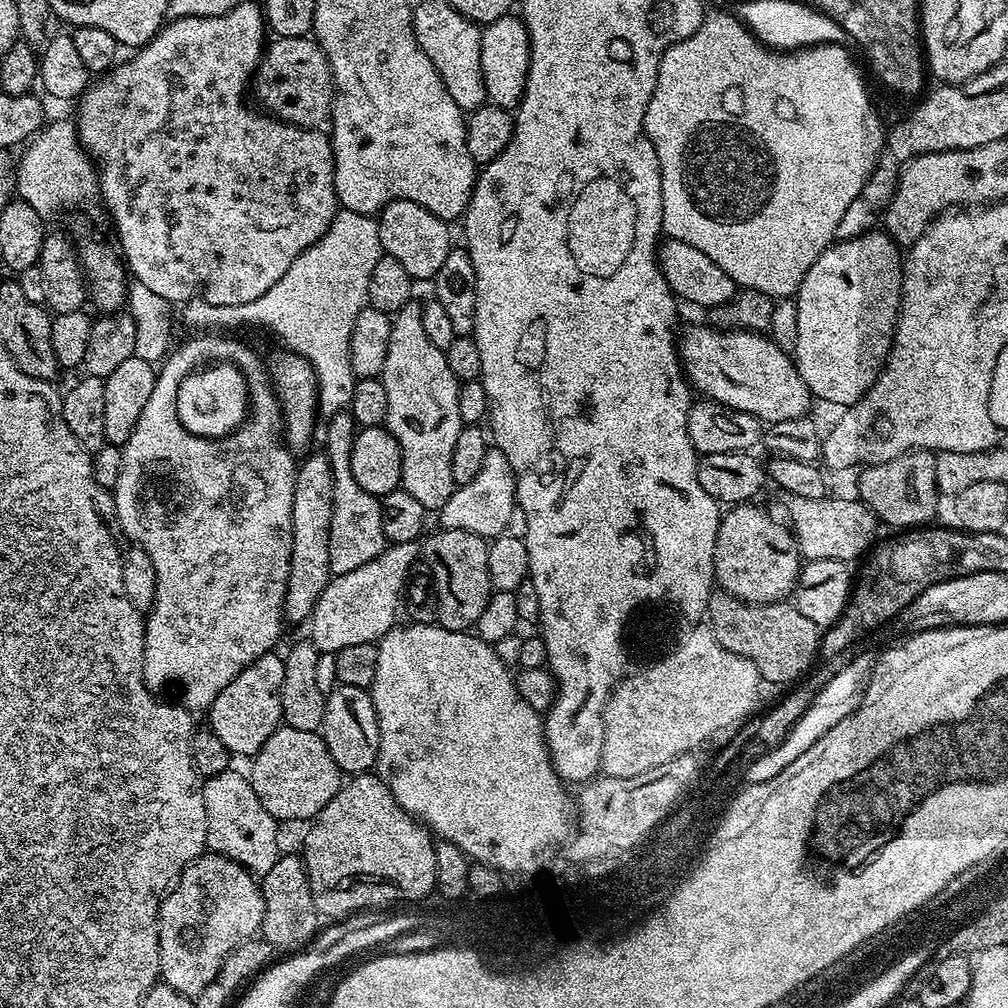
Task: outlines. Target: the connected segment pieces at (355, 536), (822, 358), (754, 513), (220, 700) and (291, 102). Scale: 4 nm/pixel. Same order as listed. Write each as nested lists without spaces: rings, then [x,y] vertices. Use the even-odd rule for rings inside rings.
[[[345,410],[327,417],[325,426],[322,428],[322,436],[324,432],[324,445],[322,451],[330,462],[330,470],[334,474],[334,518],[330,518],[330,570],[333,576],[341,576],[342,574],[350,574],[350,570],[358,570],[358,566],[366,566],[366,562],[370,562],[374,558],[378,558],[378,554],[382,554],[386,547],[386,541],[382,534],[382,510],[380,509],[379,499],[370,494],[366,494],[366,490],[362,490],[362,486],[358,486],[354,473],[350,471],[350,450],[354,446],[354,438],[358,431],[358,425],[351,411]]]
[[[873,230],[849,240],[829,243],[825,252],[805,268],[794,299],[798,310],[794,359],[802,382],[806,382],[817,401],[847,406],[858,402],[880,377],[880,370],[892,349],[896,318],[900,314],[902,252],[895,240],[883,230]]]
[[[756,502],[737,504],[721,515],[714,546],[716,584],[747,604],[773,604],[793,595],[802,557],[791,527],[783,519],[775,520],[758,505]]]
[[[273,650],[262,654],[262,658],[254,658],[250,666],[246,666],[214,698],[212,707],[207,709],[207,723],[214,734],[222,738],[222,742],[228,747],[229,753],[241,752],[245,758],[256,755],[258,749],[281,727],[284,711],[282,710],[282,674],[284,673],[284,658],[279,651]]]
[[[282,36],[273,41],[265,47],[252,78],[250,88],[253,93],[256,91],[255,103],[285,124],[313,130],[327,125],[332,115],[332,101],[336,99],[328,55],[308,36]]]

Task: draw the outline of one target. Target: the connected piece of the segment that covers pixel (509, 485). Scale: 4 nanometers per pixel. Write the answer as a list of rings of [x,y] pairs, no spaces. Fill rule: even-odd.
[[[495,446],[489,447],[486,458],[478,469],[478,475],[452,491],[450,498],[446,498],[443,511],[456,512],[454,527],[458,530],[466,530],[485,538],[505,535],[509,531],[508,523],[511,522],[512,515],[515,517],[518,512],[516,475],[506,454]]]

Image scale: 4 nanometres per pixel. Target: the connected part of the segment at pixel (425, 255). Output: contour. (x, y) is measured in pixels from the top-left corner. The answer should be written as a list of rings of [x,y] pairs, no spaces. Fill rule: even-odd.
[[[391,200],[380,209],[376,225],[383,255],[396,258],[413,281],[435,281],[442,262],[446,262],[446,254],[450,254],[454,247],[448,233],[449,221],[430,214],[430,210],[426,210],[426,206],[418,206],[418,202]]]

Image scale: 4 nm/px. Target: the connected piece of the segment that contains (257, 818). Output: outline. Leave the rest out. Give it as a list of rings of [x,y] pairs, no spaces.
[[[229,768],[222,774],[207,777],[202,786],[206,808],[207,849],[228,857],[247,868],[253,875],[268,873],[281,853],[278,846],[279,823],[258,801],[251,781]]]

